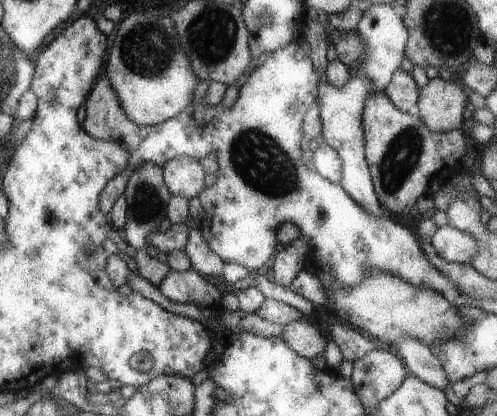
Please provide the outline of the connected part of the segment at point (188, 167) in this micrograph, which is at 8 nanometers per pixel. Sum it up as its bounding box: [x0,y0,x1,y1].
[161,155,204,201]

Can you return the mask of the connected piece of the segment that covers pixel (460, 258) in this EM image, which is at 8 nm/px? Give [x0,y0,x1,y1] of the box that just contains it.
[429,226,475,263]

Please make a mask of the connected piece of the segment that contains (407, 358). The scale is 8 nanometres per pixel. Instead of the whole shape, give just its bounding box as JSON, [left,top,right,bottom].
[395,338,447,391]

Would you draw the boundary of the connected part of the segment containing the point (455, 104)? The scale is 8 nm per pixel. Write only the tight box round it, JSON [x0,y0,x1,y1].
[410,76,467,134]

